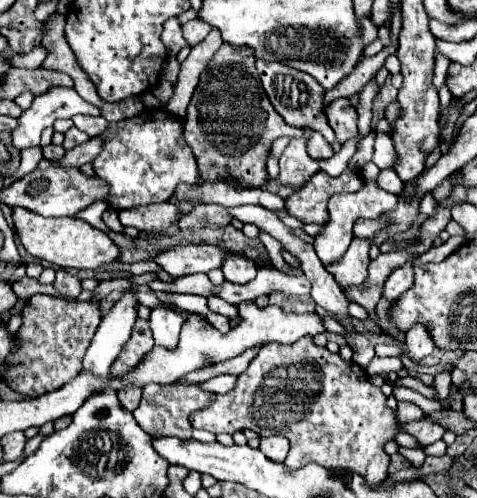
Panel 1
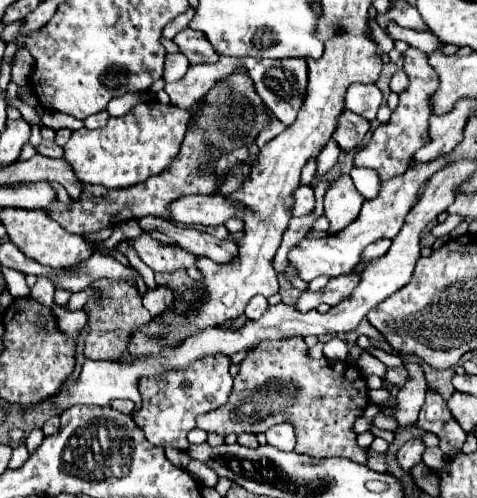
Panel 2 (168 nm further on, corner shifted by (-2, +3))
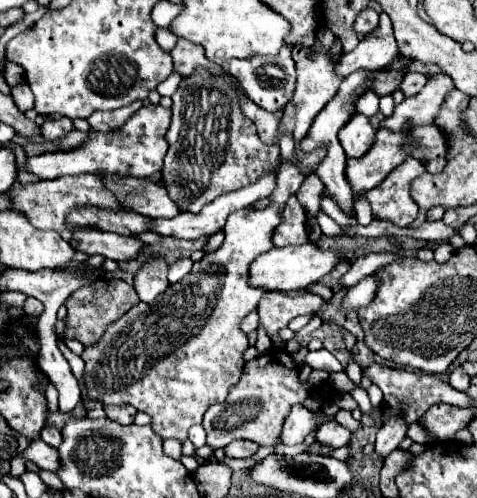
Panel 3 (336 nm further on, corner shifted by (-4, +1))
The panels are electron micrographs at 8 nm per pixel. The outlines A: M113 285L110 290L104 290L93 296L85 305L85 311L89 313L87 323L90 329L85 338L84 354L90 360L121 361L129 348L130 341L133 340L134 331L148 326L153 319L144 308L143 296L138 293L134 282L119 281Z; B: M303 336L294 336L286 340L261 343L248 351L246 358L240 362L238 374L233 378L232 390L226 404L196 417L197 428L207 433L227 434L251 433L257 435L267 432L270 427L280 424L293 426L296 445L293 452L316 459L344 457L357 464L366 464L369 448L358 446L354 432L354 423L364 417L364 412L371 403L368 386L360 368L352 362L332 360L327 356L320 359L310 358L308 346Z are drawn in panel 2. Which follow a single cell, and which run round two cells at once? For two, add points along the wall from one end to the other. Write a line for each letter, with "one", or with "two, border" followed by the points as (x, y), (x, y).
A: one
B: one

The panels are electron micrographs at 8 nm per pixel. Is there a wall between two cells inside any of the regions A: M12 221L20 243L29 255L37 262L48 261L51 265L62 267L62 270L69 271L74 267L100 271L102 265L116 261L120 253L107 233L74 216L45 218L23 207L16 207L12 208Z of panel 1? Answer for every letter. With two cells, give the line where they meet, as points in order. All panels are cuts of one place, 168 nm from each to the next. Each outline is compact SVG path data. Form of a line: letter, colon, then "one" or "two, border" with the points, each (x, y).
A: one

